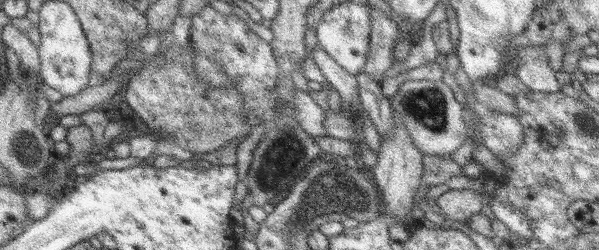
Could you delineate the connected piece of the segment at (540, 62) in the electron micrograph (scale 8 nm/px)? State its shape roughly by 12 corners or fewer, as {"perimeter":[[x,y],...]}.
{"perimeter":[[523,46],[512,75],[528,90],[561,88],[544,46]]}

